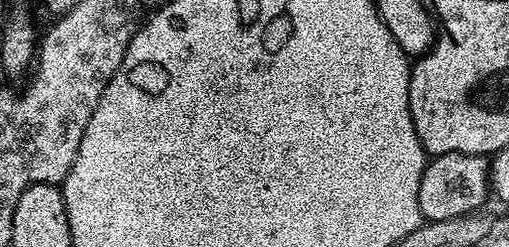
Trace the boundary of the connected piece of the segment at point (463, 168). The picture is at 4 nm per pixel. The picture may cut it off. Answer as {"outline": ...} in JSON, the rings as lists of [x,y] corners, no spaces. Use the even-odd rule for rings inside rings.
{"outline":[[[440,153],[432,156],[423,168],[421,187],[417,191],[419,215],[423,221],[440,221],[463,217],[482,210],[489,198],[489,161],[472,153]]]}

